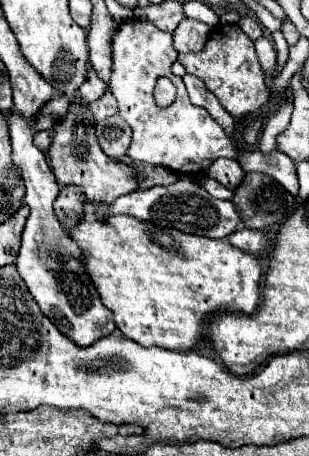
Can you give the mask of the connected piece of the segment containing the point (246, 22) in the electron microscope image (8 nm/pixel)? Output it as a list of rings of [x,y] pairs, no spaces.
[[[243,16],[243,18],[239,20],[239,28],[253,41],[263,35],[261,25],[255,19],[251,18],[251,16]]]

